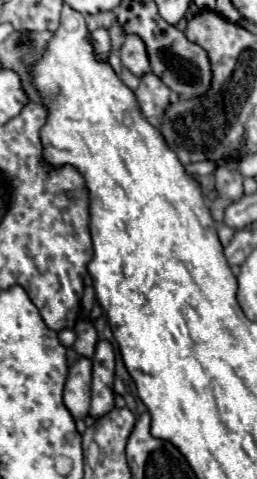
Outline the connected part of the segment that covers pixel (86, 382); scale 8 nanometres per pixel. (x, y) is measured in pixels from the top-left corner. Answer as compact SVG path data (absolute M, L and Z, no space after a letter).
M82 357L70 367L66 387L64 387L64 405L74 419L88 417L90 379L92 379L92 363Z

